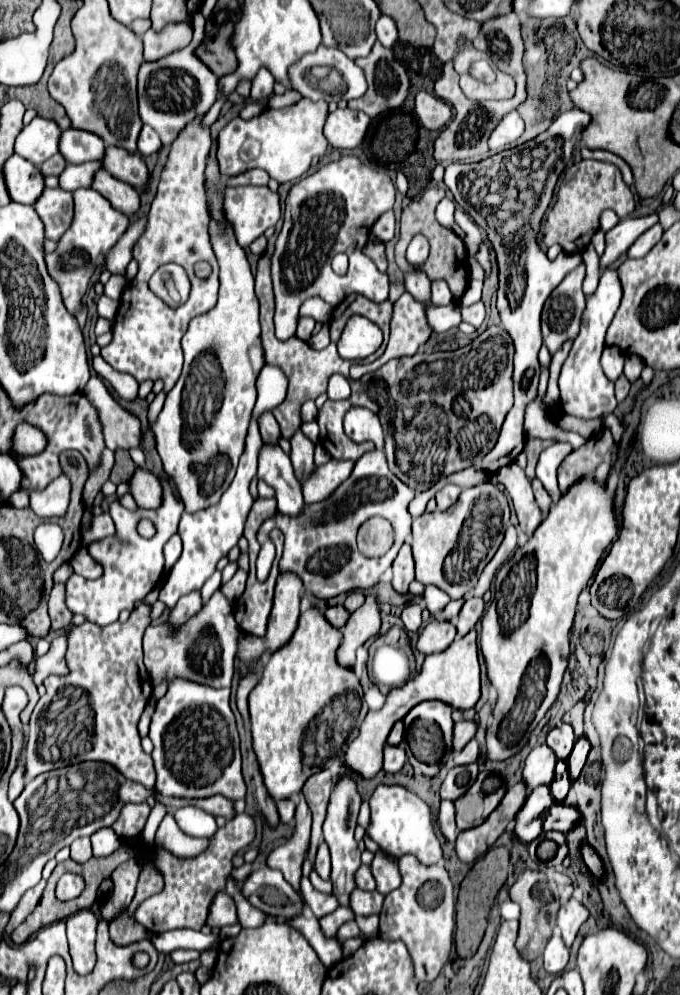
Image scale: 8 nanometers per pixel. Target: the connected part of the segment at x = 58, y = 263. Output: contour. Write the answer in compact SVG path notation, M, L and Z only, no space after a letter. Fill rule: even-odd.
M79 188L73 192L73 198L75 198L75 220L73 220L71 228L63 234L63 238L57 242L57 252L47 254L49 274L57 280L59 288L61 288L63 304L71 314L75 314L79 310L81 298L87 290L91 274L99 266L103 266L107 252L115 246L115 242L119 242L119 238L123 236L123 232L129 226L129 218L125 214L121 214L119 210L115 210L107 202L107 198L103 198L93 188Z

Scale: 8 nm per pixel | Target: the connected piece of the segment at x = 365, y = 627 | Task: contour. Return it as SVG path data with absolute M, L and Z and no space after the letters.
M373 592L367 594L367 600L357 608L349 622L343 626L343 644L337 650L337 660L343 666L355 666L355 650L365 644L369 638L377 636L381 630L381 608Z

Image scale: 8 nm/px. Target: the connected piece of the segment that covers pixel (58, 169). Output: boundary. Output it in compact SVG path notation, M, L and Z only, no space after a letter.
M55 154L55 156L51 156L45 164L41 164L41 172L43 172L45 176L59 176L65 166L67 166L67 160L63 160L61 154Z

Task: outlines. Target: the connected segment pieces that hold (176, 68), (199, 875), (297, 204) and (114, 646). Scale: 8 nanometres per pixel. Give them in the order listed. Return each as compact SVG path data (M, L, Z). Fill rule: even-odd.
M200 10L193 21L193 40L179 52L163 56L155 62L143 62L139 68L139 82L137 82L137 98L139 98L139 116L143 124L149 124L159 134L165 148L177 138L187 122L195 116L209 112L213 102L219 96L217 76L195 56L195 48L205 38L205 18Z
M237 814L233 820L227 822L225 828L219 828L217 834L211 838L211 846L195 856L195 858L177 858L161 848L157 848L153 860L157 868L163 872L165 878L165 888L161 894L147 898L135 912L135 918L151 932L159 934L165 930L173 928L191 928L191 930L201 930L205 926L207 914L211 900L219 894L225 892L227 880L231 876L231 858L247 848L255 840L255 822L249 814Z
M341 156L293 184L285 200L283 228L277 234L271 268L277 306L275 334L279 340L287 340L295 334L299 306L311 296L321 296L331 306L337 306L351 292L363 294L377 304L389 298L389 278L363 254L363 246L377 218L391 210L393 204L393 180L365 166L357 156ZM337 252L349 256L349 270L345 276L337 276L331 268L331 258Z
M139 604L131 618L121 624L99 628L91 622L75 626L67 632L67 676L51 674L45 680L47 694L36 704L28 724L25 746L27 782L57 766L85 760L109 762L129 780L141 782L145 788L155 786L153 760L141 748L137 722L143 714L149 692L143 692L139 664L143 662L143 632L151 624L151 606ZM39 724L45 728L39 734Z

